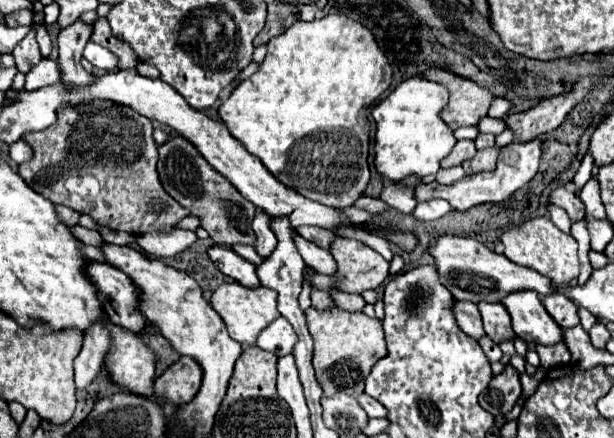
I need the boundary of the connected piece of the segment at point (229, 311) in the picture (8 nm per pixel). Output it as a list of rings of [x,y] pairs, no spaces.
[[[231,282],[231,284],[221,284],[213,296],[211,296],[211,306],[215,308],[215,312],[223,318],[223,322],[227,324],[227,330],[229,330],[229,336],[233,340],[237,340],[243,348],[247,346],[253,346],[259,332],[265,330],[273,320],[277,320],[281,314],[277,312],[277,292],[273,292],[271,288],[245,288],[237,282]]]

